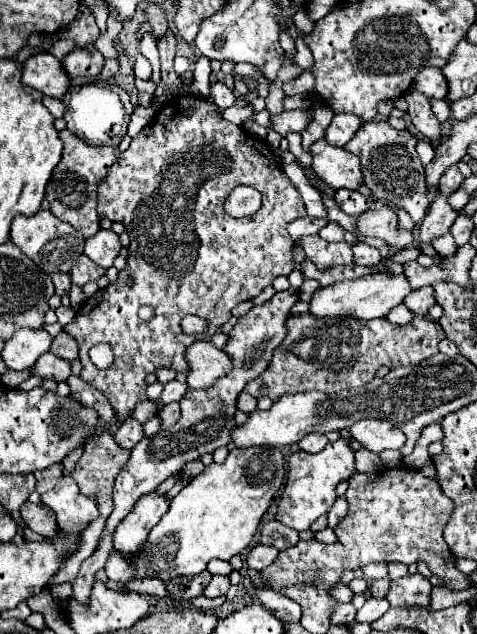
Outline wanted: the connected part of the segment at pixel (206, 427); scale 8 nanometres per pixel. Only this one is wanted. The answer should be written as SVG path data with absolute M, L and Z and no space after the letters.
M289 287L287 291L275 293L267 303L251 307L239 319L239 323L233 327L233 331L229 333L229 341L223 347L223 351L233 361L233 371L229 371L227 375L217 379L217 383L213 383L207 389L187 391L183 395L183 399L181 399L181 419L173 427L161 429L153 437L143 437L131 449L131 457L129 457L129 461L125 465L125 471L121 471L117 475L117 479L115 479L115 485L113 485L115 509L107 519L101 541L97 545L97 551L89 559L83 561L83 565L79 569L79 575L73 581L73 595L71 597L77 603L81 603L81 605L89 603L91 587L95 583L95 573L99 569L103 569L105 559L109 557L109 551L113 549L113 531L115 531L117 523L121 523L121 519L125 519L125 515L129 515L129 511L133 509L133 503L141 495L157 489L165 479L169 479L173 473L183 469L183 465L187 465L189 461L197 461L203 455L213 453L217 447L227 447L231 443L231 433L237 427L237 423L235 423L237 397L243 391L243 387L251 379L257 379L265 371L265 367L269 365L269 359L273 357L273 351L285 339L285 333L287 333L285 323L291 317L291 307L297 301L299 301L299 291Z

